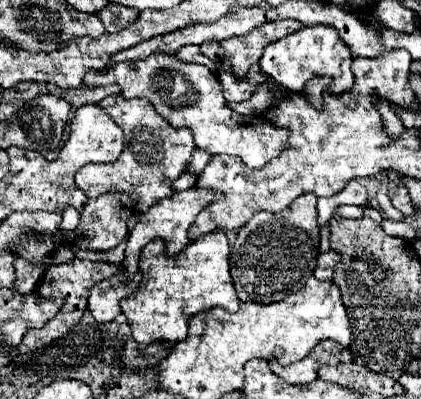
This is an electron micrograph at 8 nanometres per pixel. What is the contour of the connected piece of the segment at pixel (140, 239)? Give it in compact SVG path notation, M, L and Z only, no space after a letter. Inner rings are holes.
M187 189L181 193L175 193L171 199L161 199L159 203L155 203L149 211L139 215L139 221L135 225L135 229L129 233L127 237L127 249L125 249L125 261L121 263L121 269L125 273L127 279L133 279L133 275L139 271L139 253L141 249L153 241L153 239L161 239L165 243L165 255L173 255L179 253L185 245L189 245L187 239L187 229L189 225L195 221L195 217L199 215L199 211L209 205L213 199L217 197L217 193L207 191L207 189Z

